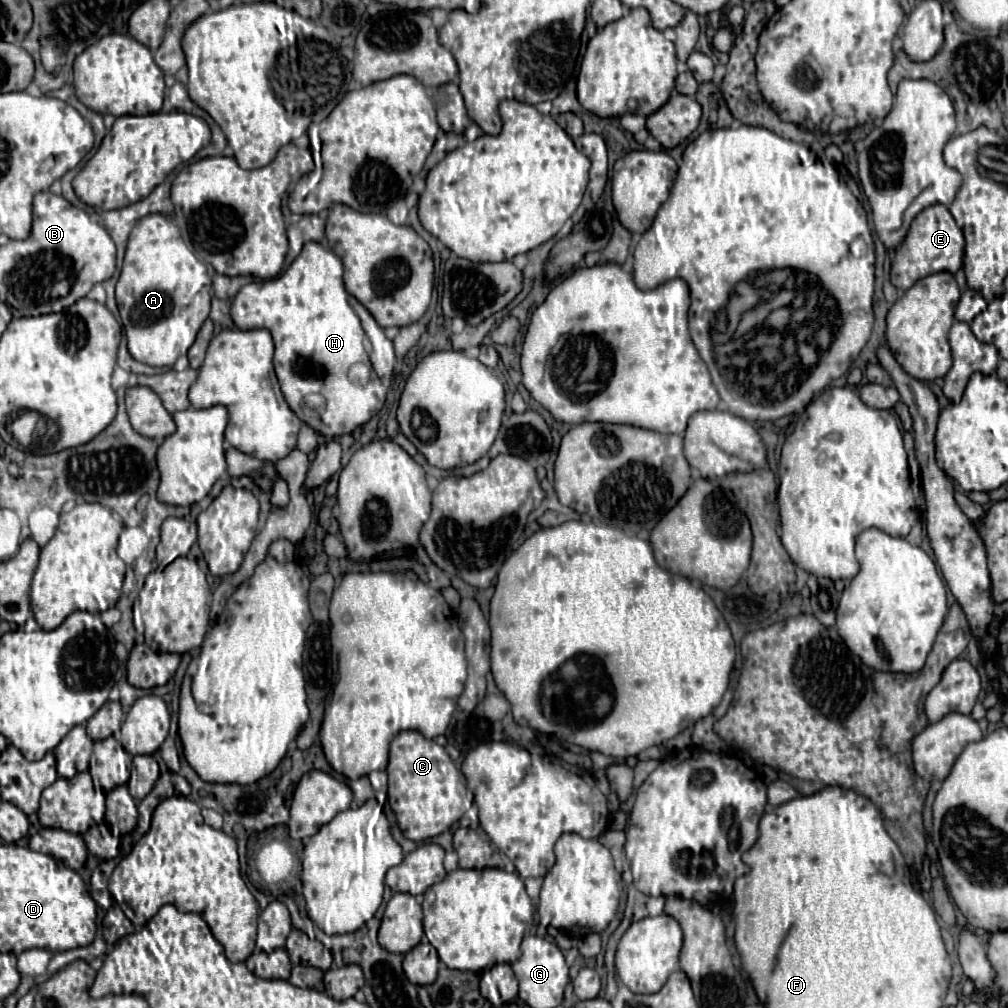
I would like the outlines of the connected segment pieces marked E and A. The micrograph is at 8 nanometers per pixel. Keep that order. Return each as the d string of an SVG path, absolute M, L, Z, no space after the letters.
M933 204L917 214L913 220L907 238L895 250L895 260L891 266L891 284L895 288L911 288L917 280L935 274L935 272L951 272L955 274L963 266L965 254L965 238L961 228L955 224L951 212L943 204Z
M147 214L145 218L141 218L131 236L129 236L129 244L127 244L127 252L125 252L125 260L123 260L123 268L121 268L121 276L119 276L119 282L117 282L117 304L119 304L119 312L121 312L121 322L123 322L123 328L125 328L125 334L127 334L127 346L129 346L129 352L135 360L139 362L145 362L149 366L173 366L175 360L183 354L187 354L187 350L191 348L191 344L195 342L195 336L201 328L201 324L209 318L211 310L211 300L215 296L213 292L213 276L217 272L211 264L207 264L205 260L199 260L187 246L185 242L181 240L181 234L179 234L179 228L175 226L175 222L163 214Z

